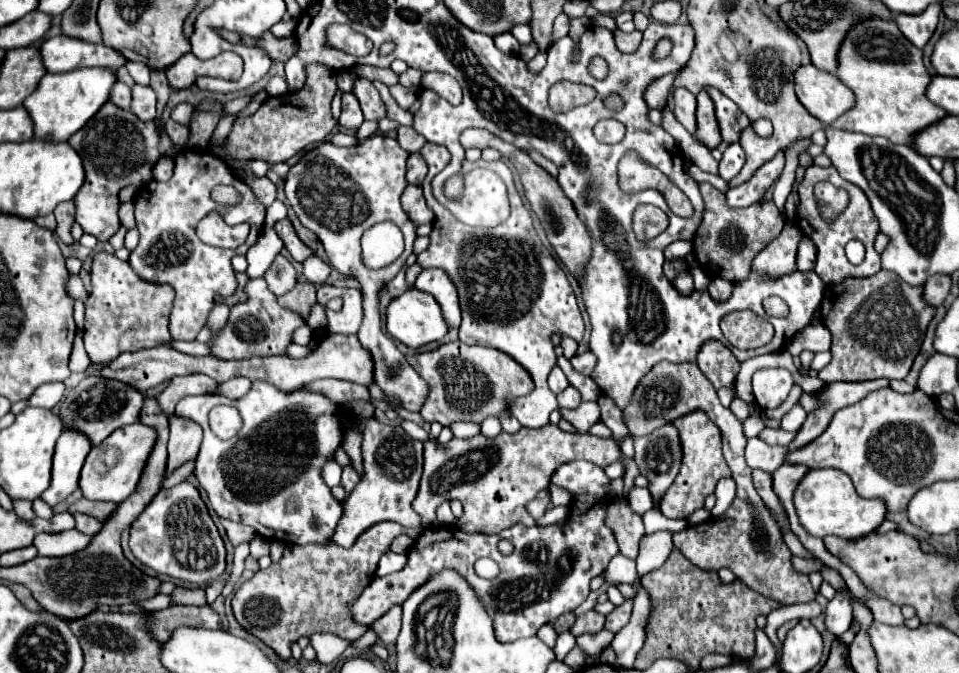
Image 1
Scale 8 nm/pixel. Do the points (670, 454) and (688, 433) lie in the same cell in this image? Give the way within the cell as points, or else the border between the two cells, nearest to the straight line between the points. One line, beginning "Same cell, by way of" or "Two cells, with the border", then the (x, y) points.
Two cells, with the border (660, 511), (663, 495), (669, 490), (669, 487), (679, 474), (682, 459), (679, 434), (677, 428), (672, 424)

